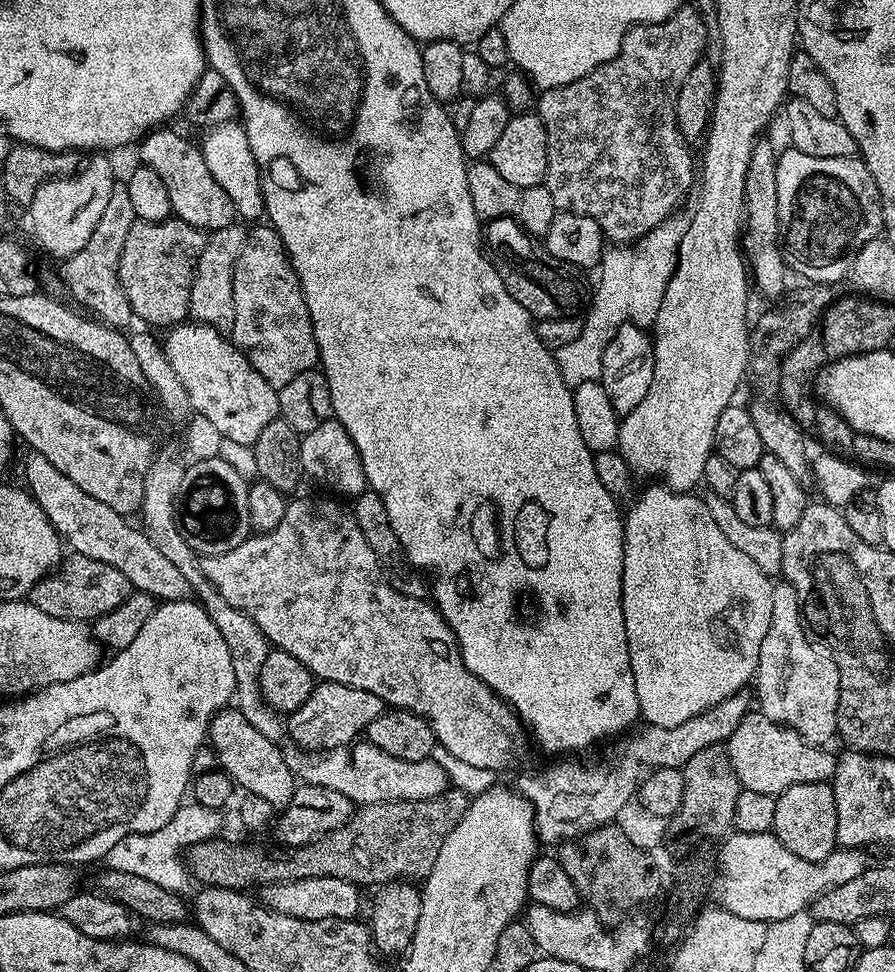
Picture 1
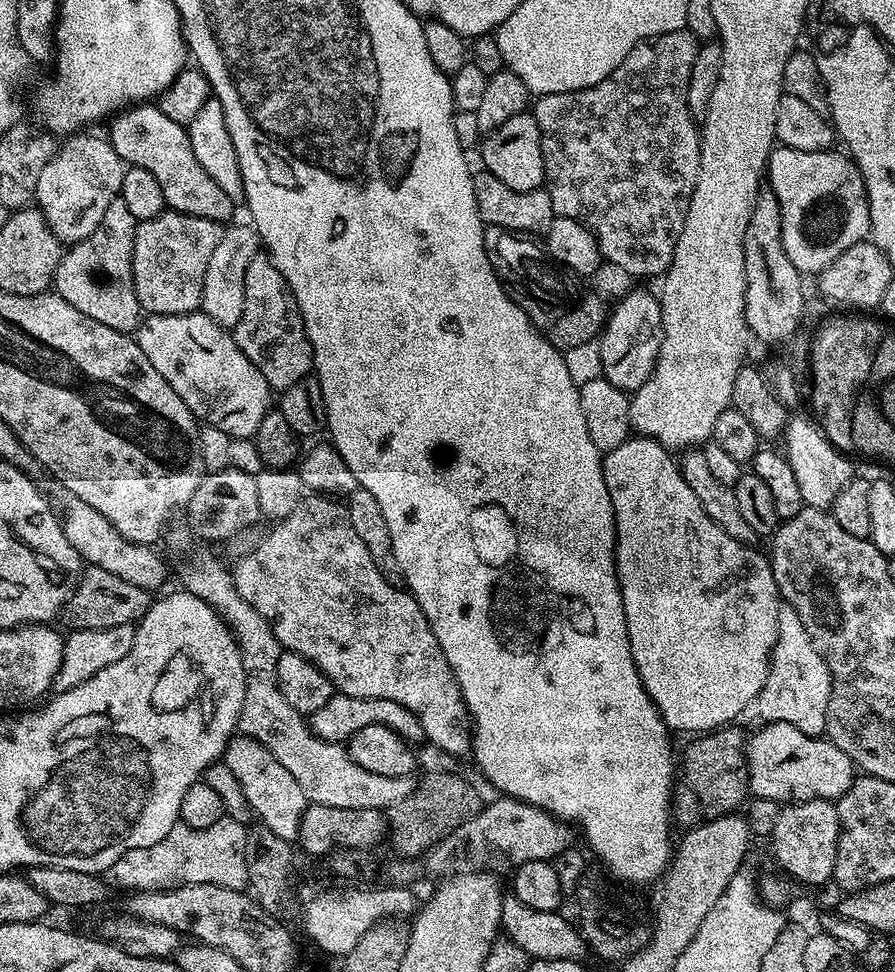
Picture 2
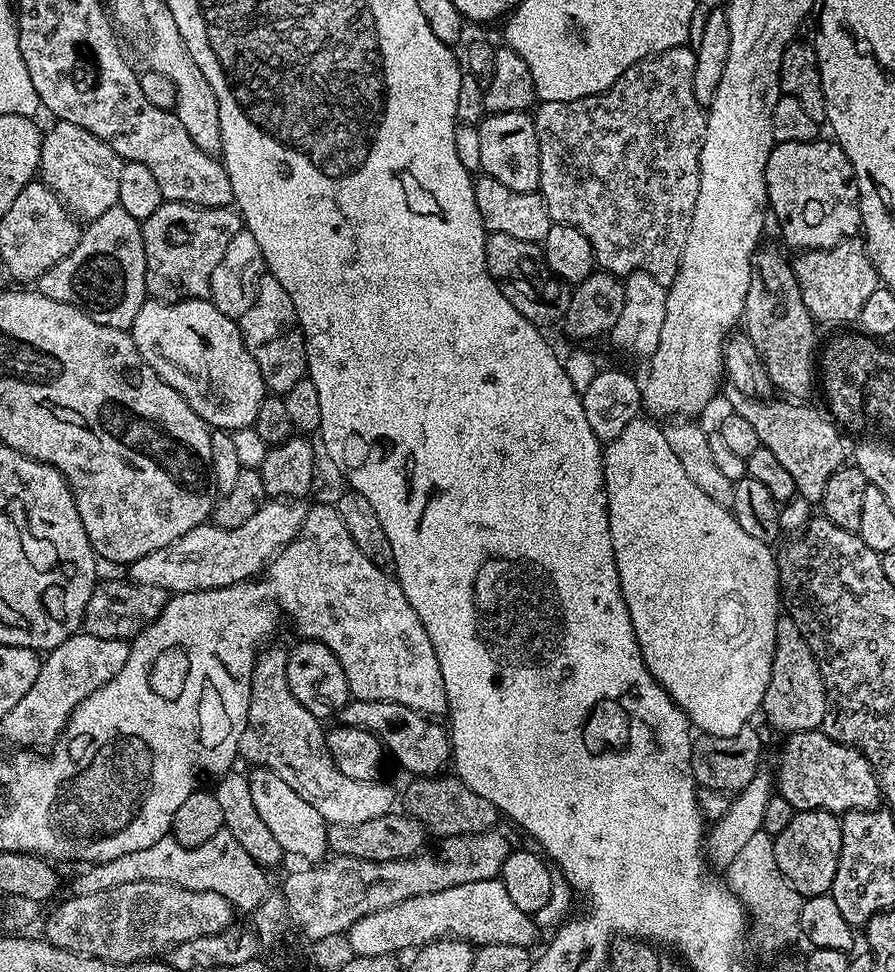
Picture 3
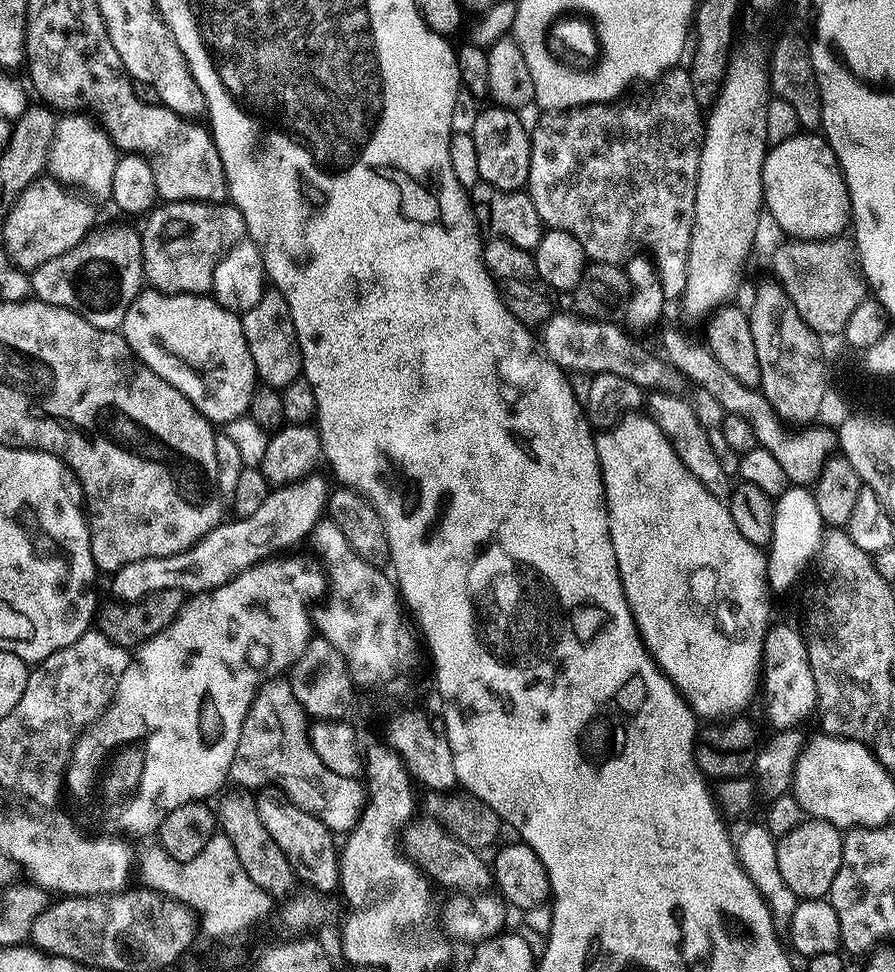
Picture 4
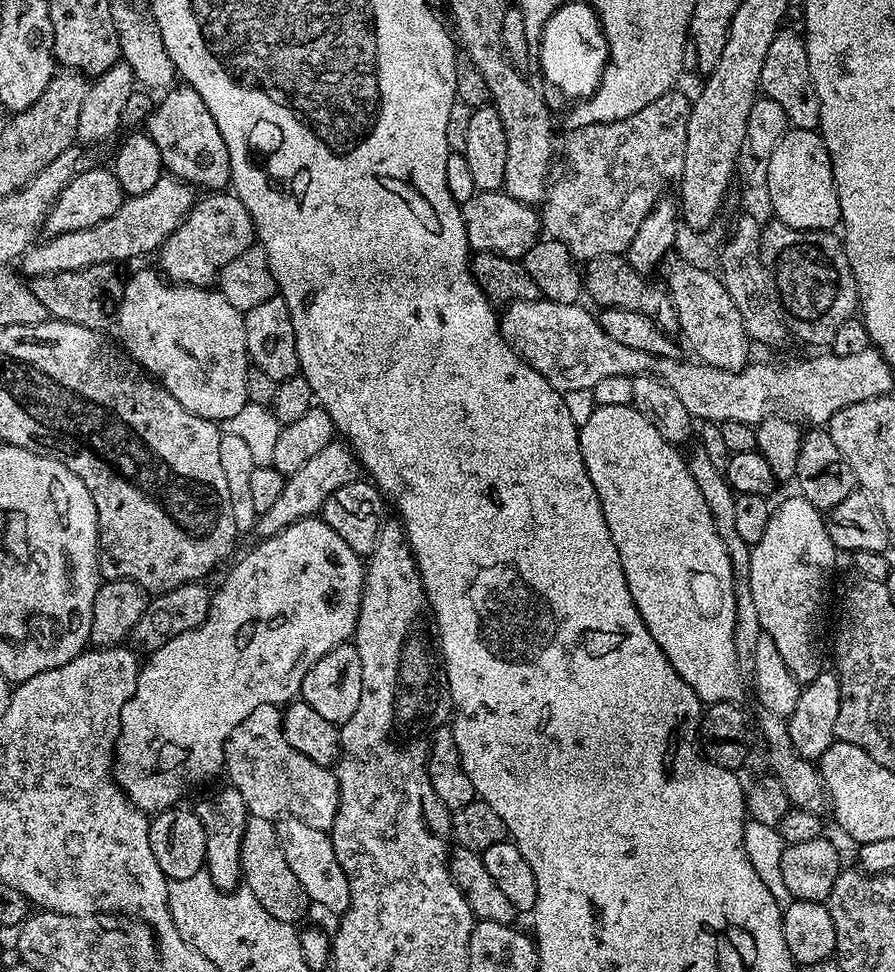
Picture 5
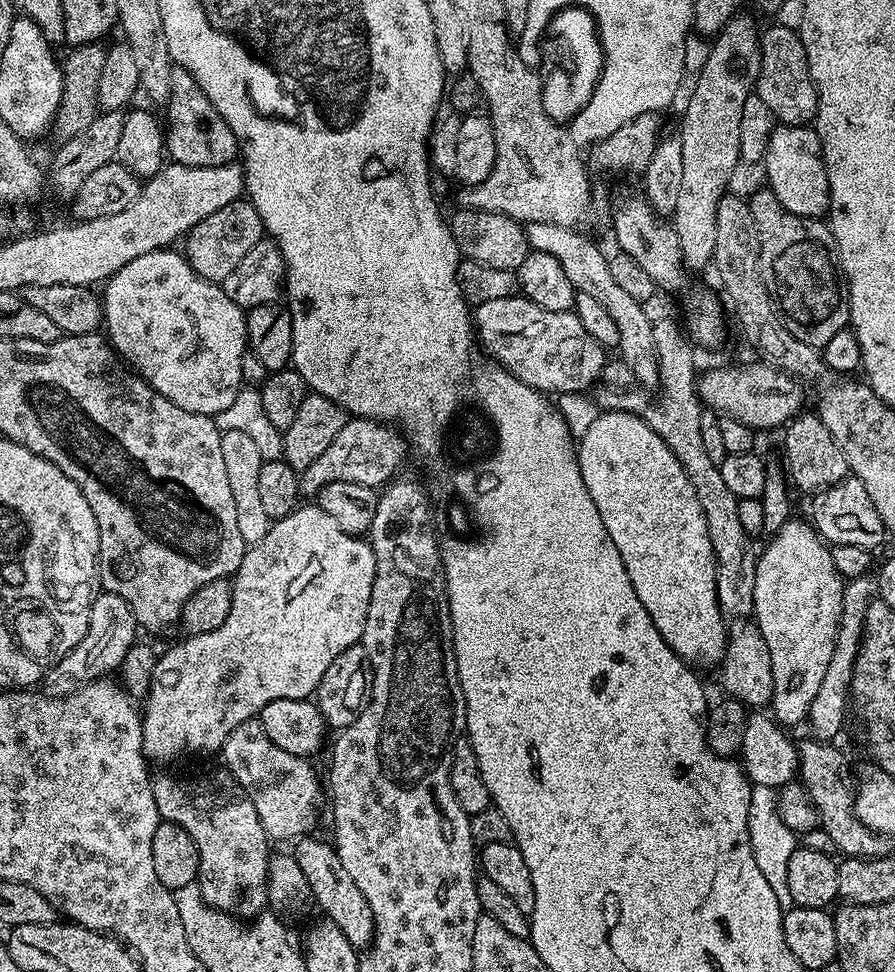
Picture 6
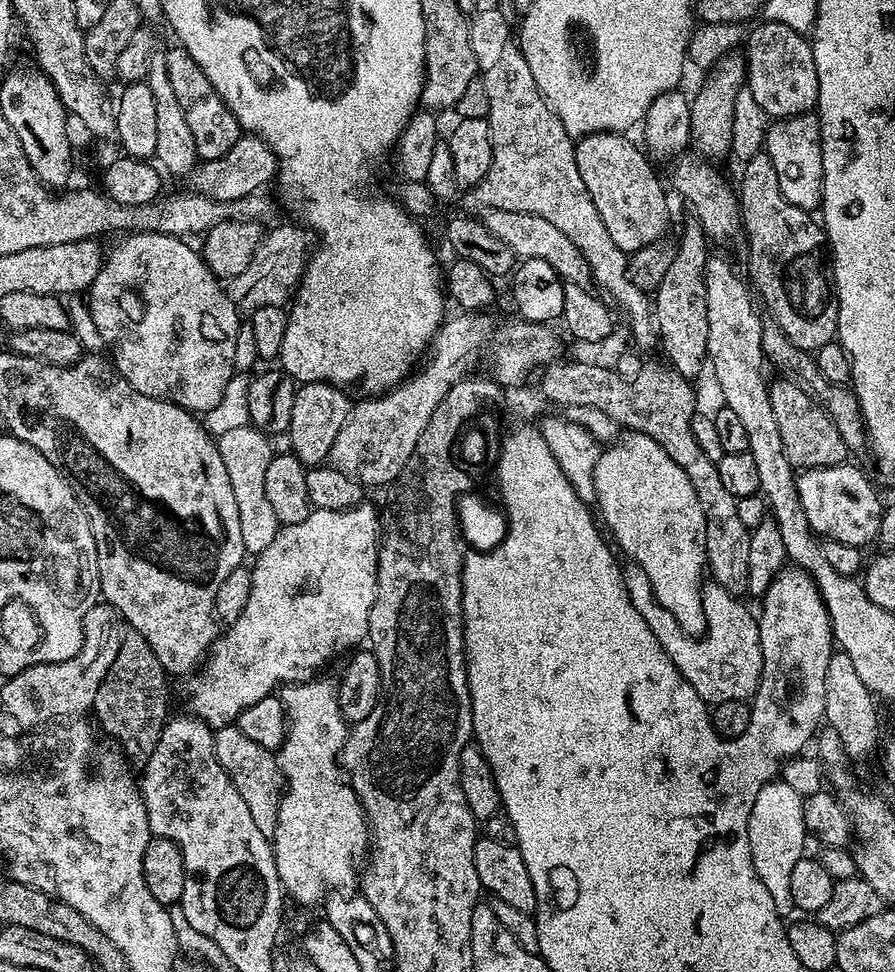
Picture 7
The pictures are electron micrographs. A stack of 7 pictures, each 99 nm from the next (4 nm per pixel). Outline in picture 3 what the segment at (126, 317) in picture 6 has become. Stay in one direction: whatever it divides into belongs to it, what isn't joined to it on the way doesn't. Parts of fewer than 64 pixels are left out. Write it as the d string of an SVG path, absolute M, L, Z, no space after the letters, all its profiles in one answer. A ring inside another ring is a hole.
M149 298L144 301L142 310L138 310L138 318L134 318L134 322L130 329L130 335L134 342L134 346L138 346L138 354L142 354L142 358L146 358L148 365L152 367L152 369L154 369L165 382L170 386L174 386L174 390L178 390L178 394L182 394L182 398L186 398L186 402L198 413L199 416L201 416L205 424L216 430L251 428L255 425L256 419L258 418L258 410L266 398L266 389L264 386L264 379L260 373L260 367L258 366L258 362L254 362L250 350L246 350L244 339L240 333L239 323L237 323L233 317L222 314L222 310L218 310L218 306L214 306L211 299L165 302Z

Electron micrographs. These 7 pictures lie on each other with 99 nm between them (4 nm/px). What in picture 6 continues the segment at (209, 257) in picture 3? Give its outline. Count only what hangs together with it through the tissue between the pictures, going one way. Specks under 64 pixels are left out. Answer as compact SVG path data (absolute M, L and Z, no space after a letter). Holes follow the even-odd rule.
M241 198L230 206L222 206L222 210L214 210L210 218L202 218L198 226L194 226L186 237L188 245L182 248L183 255L188 257L188 265L204 280L212 284L223 285L230 274L234 274L234 266L258 246L260 240L265 239L264 223L254 210L251 200Z

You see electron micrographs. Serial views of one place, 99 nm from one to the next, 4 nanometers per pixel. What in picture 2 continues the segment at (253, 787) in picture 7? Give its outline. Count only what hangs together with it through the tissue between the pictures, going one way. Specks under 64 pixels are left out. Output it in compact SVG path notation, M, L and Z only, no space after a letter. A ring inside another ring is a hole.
M206 554L189 558L180 570L183 591L194 594L206 602L224 619L228 629L236 638L236 645L242 654L242 670L246 670L246 698L242 702L242 714L238 725L245 736L254 738L294 774L298 786L313 804L342 806L346 810L387 810L393 808L402 798L412 793L412 776L383 776L372 774L352 760L343 743L323 740L313 734L309 721L300 715L286 698L282 698L278 686L278 658L281 646L270 622L238 590L232 581L231 571L220 565L218 559Z

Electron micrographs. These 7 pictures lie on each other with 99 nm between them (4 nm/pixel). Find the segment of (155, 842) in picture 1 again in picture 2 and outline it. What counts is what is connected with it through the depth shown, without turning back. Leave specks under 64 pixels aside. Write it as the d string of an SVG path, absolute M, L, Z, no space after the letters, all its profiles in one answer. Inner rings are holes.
M225 814L204 829L177 822L166 839L152 846L130 850L114 862L106 873L109 885L132 892L154 892L190 884L218 884L243 891L248 885L247 825Z

